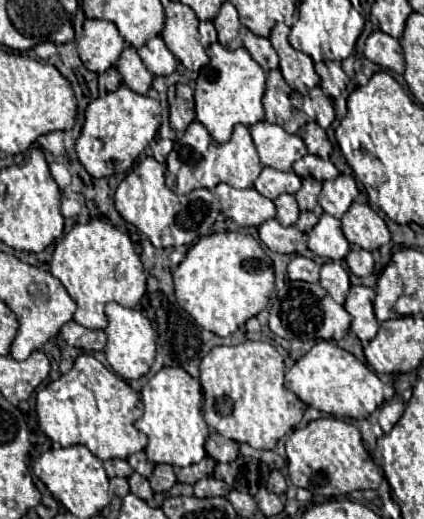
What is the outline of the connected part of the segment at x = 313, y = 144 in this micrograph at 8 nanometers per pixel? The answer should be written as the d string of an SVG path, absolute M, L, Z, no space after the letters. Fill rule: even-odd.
M309 120L297 134L303 138L303 142L307 144L311 154L321 156L325 160L329 158L329 154L331 154L331 142L329 142L325 130L321 126L317 126L317 122Z

